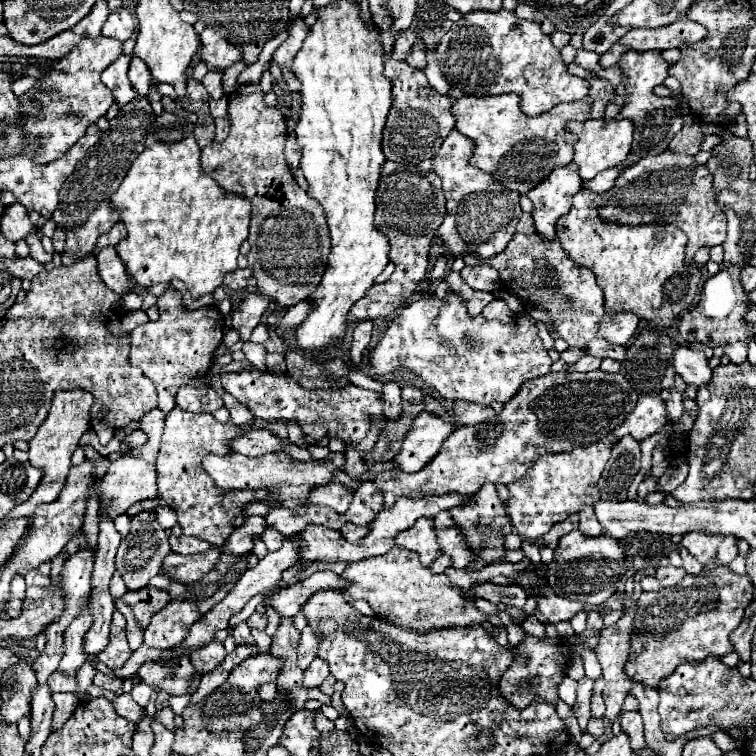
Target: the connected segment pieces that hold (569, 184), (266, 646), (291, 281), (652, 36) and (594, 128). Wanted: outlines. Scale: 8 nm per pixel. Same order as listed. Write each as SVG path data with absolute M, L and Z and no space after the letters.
M572 164L568 168L558 168L556 172L552 172L552 176L548 176L548 180L544 180L544 184L538 184L536 188L532 188L532 192L528 192L526 196L532 200L532 218L534 218L534 226L536 232L540 236L544 236L546 240L556 240L556 220L568 212L568 208L572 206L572 196L580 190L582 180L576 178L576 168L572 168Z
M252 629L251 634L258 646L258 654L268 654L270 652L272 639L264 630Z
M258 84L252 86L238 86L228 96L228 112L230 112L230 134L222 144L210 144L202 150L202 170L204 174L212 176L224 192L234 192L242 198L252 202L252 222L250 222L250 252L248 252L248 266L254 272L256 290L264 296L270 296L280 306L294 306L308 298L312 288L320 282L324 274L324 264L328 264L330 252L330 236L328 224L324 220L324 210L316 200L312 200L294 180L290 166L284 158L284 140L286 140L286 118L280 110L270 108L264 104L264 94Z
M680 16L676 24L670 24L664 28L628 30L618 40L618 44L628 46L630 50L636 50L636 52L646 52L646 50L666 50L666 48L678 48L682 44L694 44L704 36L706 36L704 26L690 22L686 16Z
M586 120L578 124L578 142L574 144L574 164L578 166L578 176L582 180L590 180L596 174L622 164L630 154L632 144L632 122L630 120L612 120L604 124L604 120Z

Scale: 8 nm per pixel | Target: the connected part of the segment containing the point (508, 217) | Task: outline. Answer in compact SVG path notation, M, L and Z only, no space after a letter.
M452 130L442 142L442 152L432 158L434 174L442 178L442 190L446 196L446 218L438 228L442 248L448 258L462 254L474 254L480 260L488 260L502 252L512 240L518 218L522 214L518 204L518 192L508 192L502 184L496 184L492 176L480 172L468 164L472 154L472 142L460 132Z

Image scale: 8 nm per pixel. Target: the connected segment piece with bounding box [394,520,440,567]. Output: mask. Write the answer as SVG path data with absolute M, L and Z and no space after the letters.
M418 520L412 528L400 532L394 542L402 548L416 550L425 567L429 567L440 554L440 546L436 544L436 532L432 532L432 520Z

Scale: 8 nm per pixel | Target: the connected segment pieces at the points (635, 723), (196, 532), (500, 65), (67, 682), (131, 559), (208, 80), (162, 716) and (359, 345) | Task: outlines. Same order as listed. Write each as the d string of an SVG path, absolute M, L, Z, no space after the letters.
M622 712L620 716L620 724L622 724L622 730L628 734L630 738L630 746L634 752L640 752L646 744L644 744L644 726L642 726L642 718L638 712Z
M174 408L166 416L164 434L160 442L160 454L156 462L158 498L162 500L162 504L170 504L176 510L178 524L182 526L186 536L196 536L214 546L222 546L224 540L234 530L234 518L242 516L242 506L248 502L262 500L266 496L266 490L224 494L220 492L220 488L212 484L212 478L200 468L200 460L204 458L204 452L228 452L228 440L240 434L246 434L250 430L252 426L238 430L238 426L232 422L220 424L208 412L196 414L196 412Z
M470 12L462 16L452 28L444 34L436 48L436 58L444 78L452 84L452 88L462 90L472 96L496 96L514 92L520 96L520 108L526 116L538 116L548 112L552 106L560 102L576 102L588 96L590 84L584 78L576 78L566 72L566 64L560 58L560 50L552 46L550 36L546 36L536 22L520 20L514 12Z
M58 669L52 672L52 676L48 678L48 686L52 692L72 692L76 688L76 680L64 676L63 672L58 672Z
M142 510L140 514L130 518L130 534L122 538L116 554L116 570L120 572L128 590L140 590L150 582L152 576L160 572L160 564L170 552L172 550L168 544L168 536L164 534L164 528L160 526L156 514L152 510Z
M210 70L206 76L204 76L204 80L202 80L202 84L204 84L204 88L206 88L206 92L210 94L210 98L212 100L218 100L218 98L222 98L222 72L218 72L218 70Z
M164 707L162 710L156 711L154 718L162 723L167 729L175 732L174 716L175 714L170 707Z
M358 322L358 326L352 332L352 346L350 346L350 364L352 366L360 366L366 348L370 344L370 336L372 336L372 322Z

